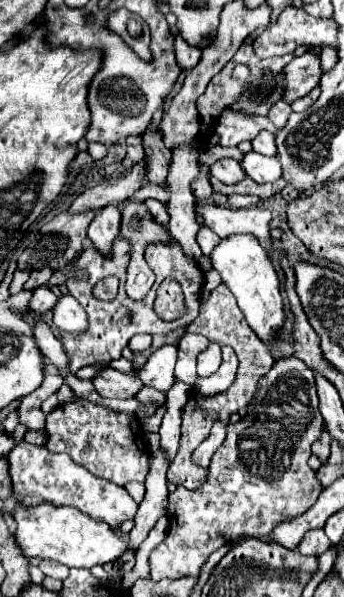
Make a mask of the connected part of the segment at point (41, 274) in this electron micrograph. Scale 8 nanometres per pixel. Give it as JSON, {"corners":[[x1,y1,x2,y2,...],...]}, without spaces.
{"corners":[[43,267,43,269,35,269,35,271,31,271,31,277,29,277,29,281,25,283,25,289,29,291,29,289,35,289,37,285,45,285,49,279,51,279,51,269,49,267]]}

